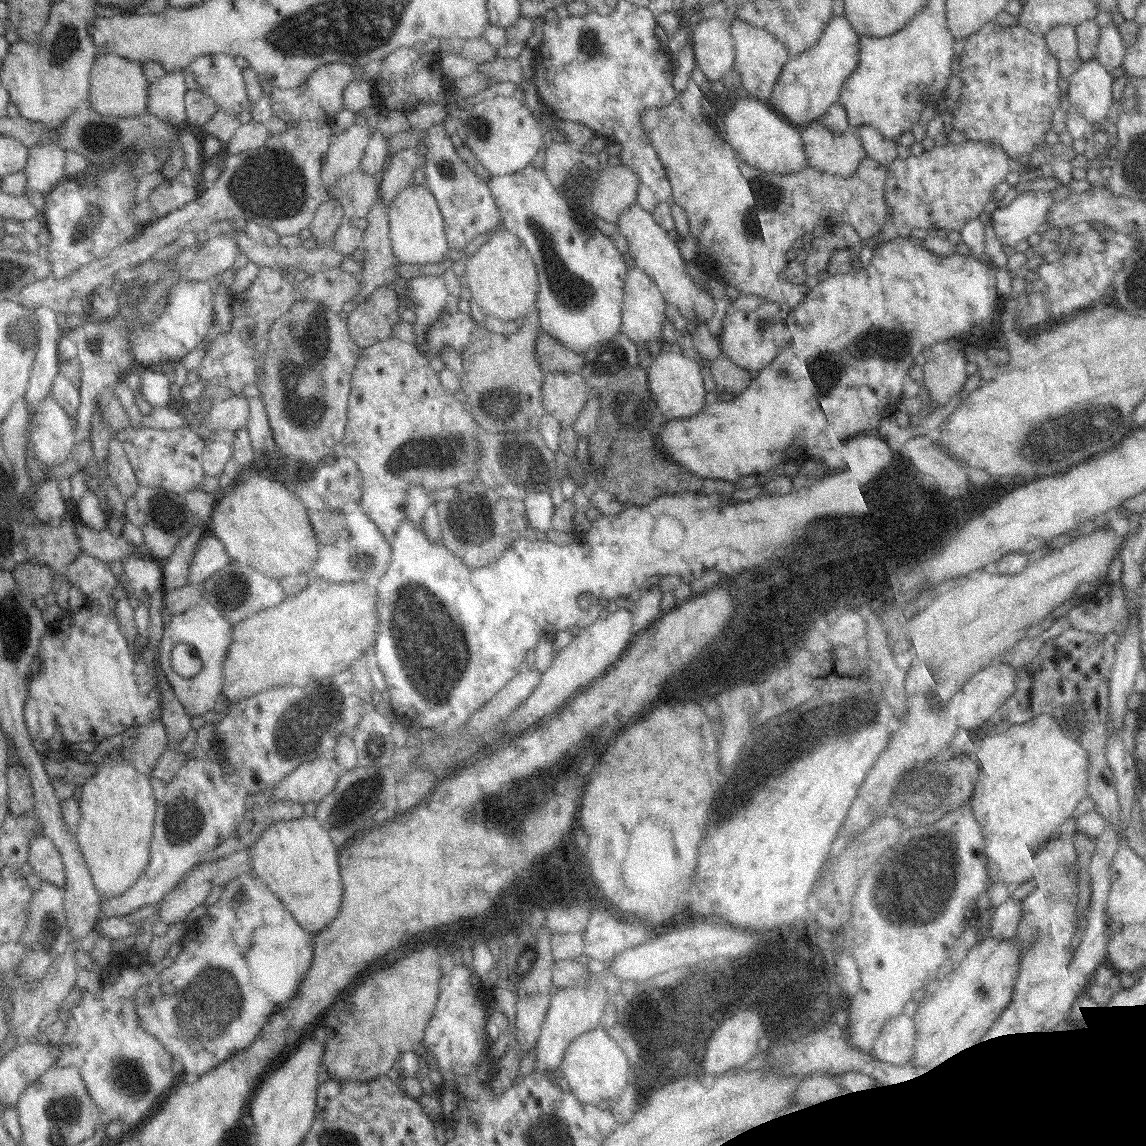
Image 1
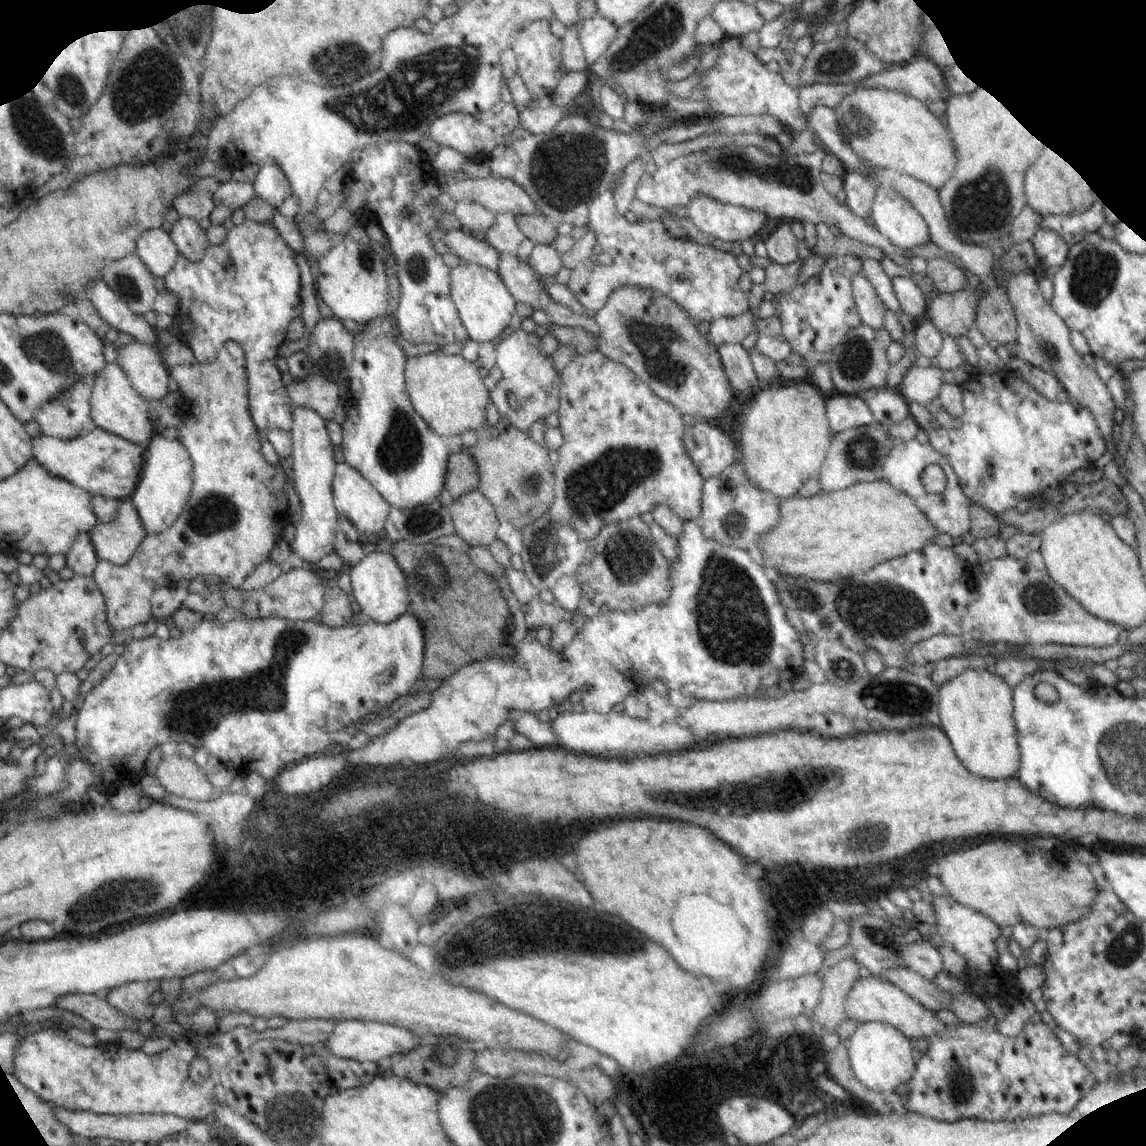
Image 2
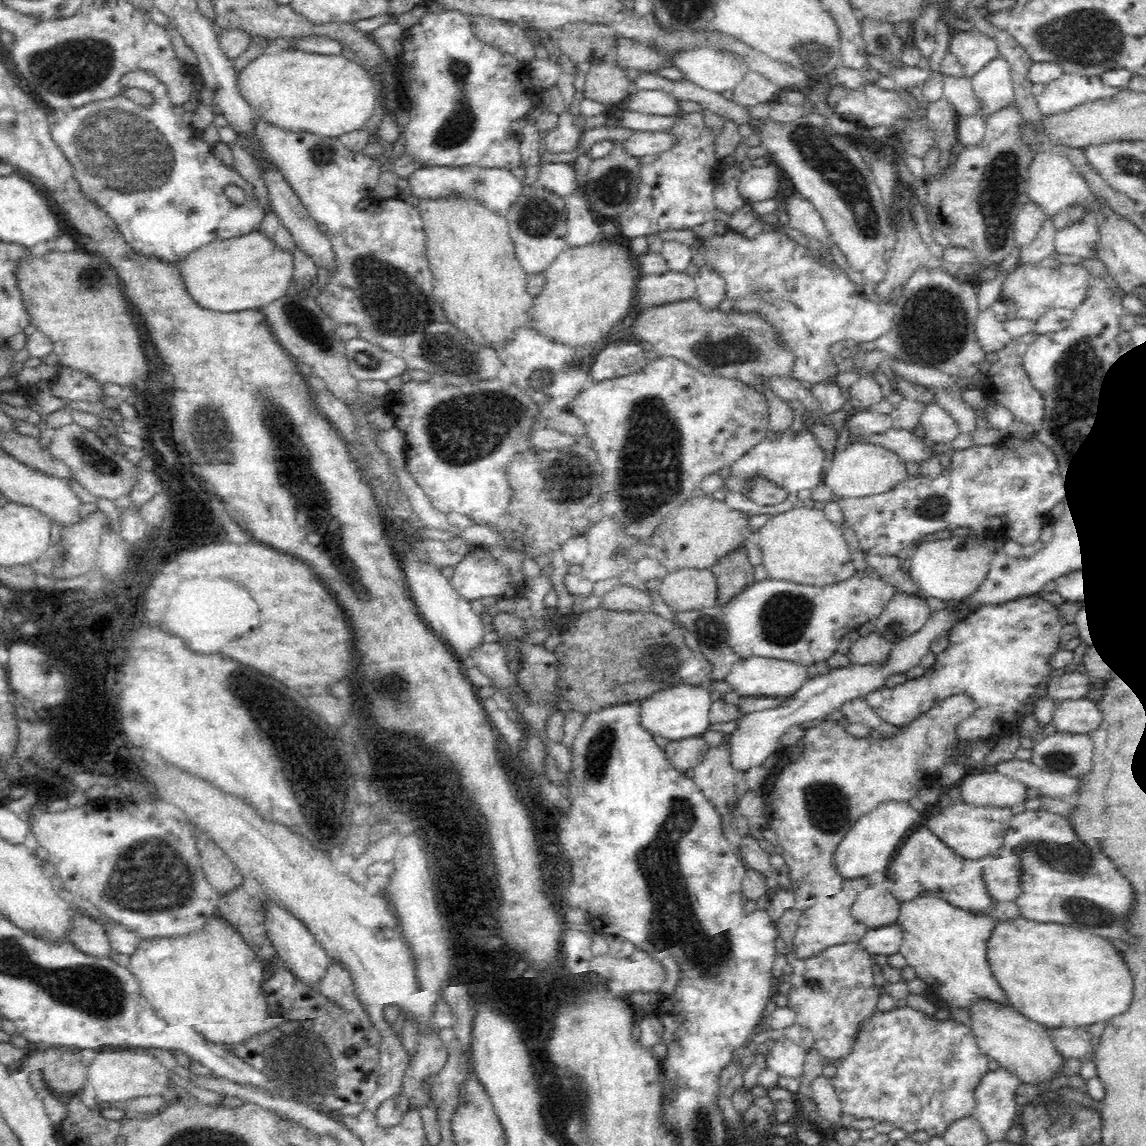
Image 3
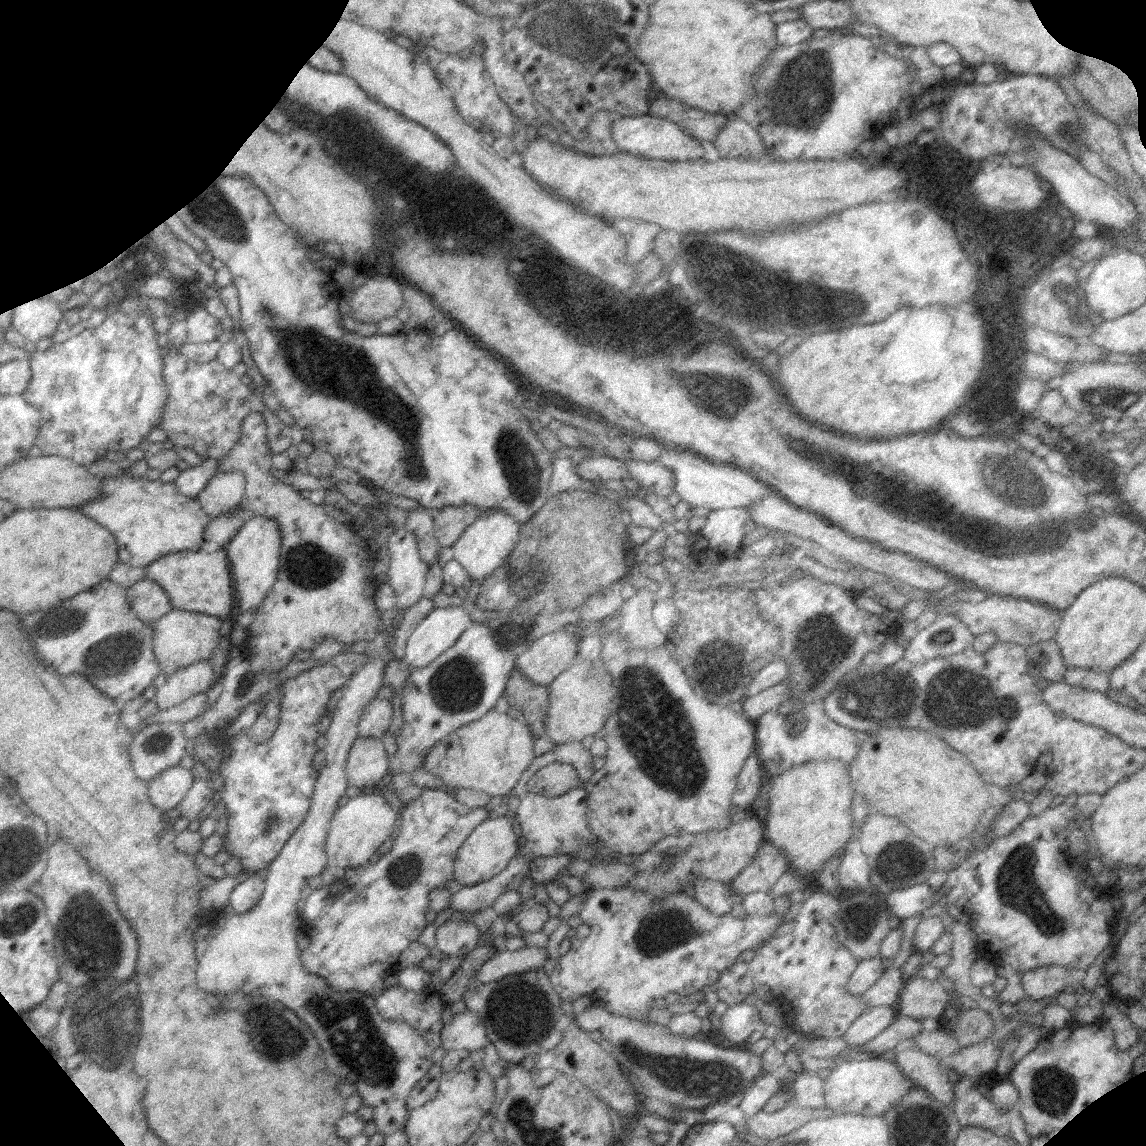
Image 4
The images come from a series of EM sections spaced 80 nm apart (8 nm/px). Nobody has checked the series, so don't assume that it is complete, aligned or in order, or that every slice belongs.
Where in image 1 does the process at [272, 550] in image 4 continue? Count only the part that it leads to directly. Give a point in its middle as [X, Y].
[755, 131]

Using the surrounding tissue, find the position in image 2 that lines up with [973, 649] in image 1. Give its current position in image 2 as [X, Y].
[329, 1002]

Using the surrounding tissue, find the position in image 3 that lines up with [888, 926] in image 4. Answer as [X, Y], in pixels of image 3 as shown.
[587, 166]

